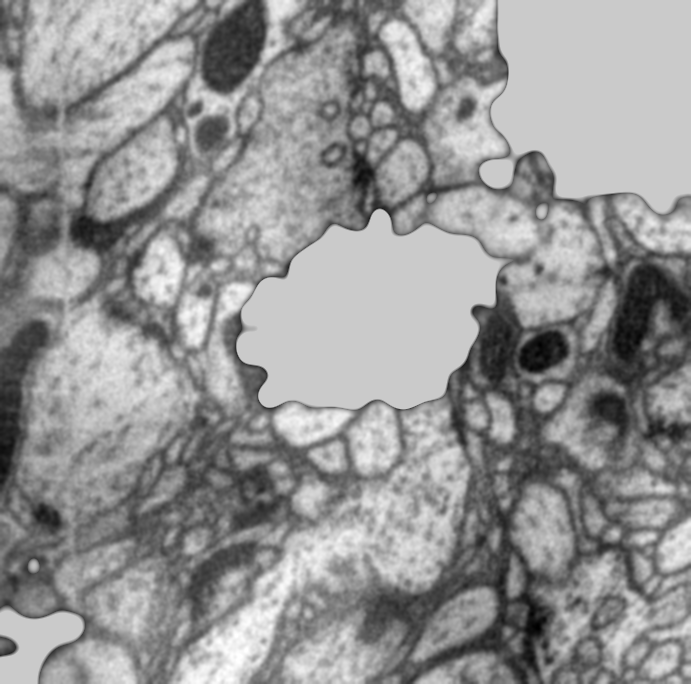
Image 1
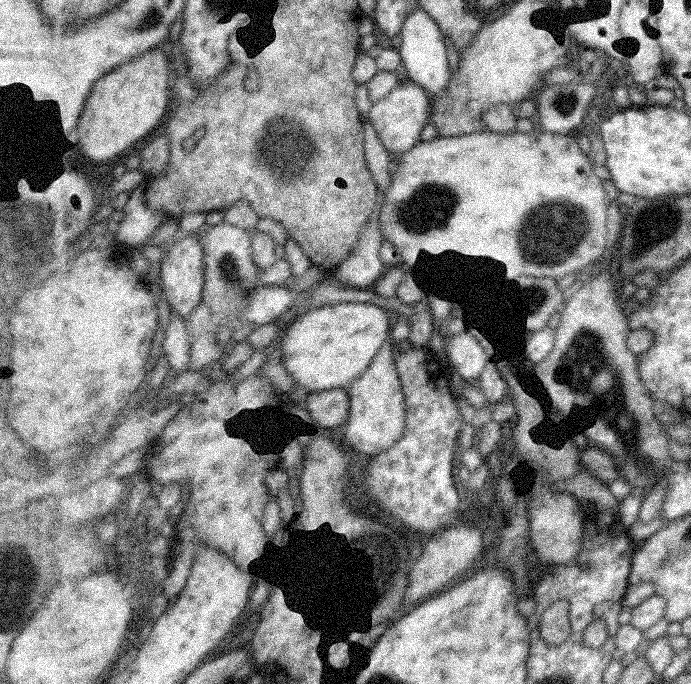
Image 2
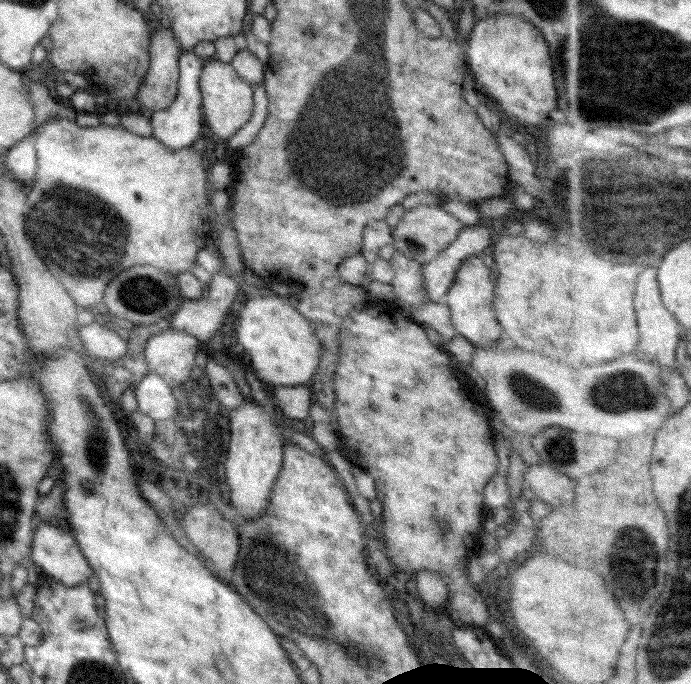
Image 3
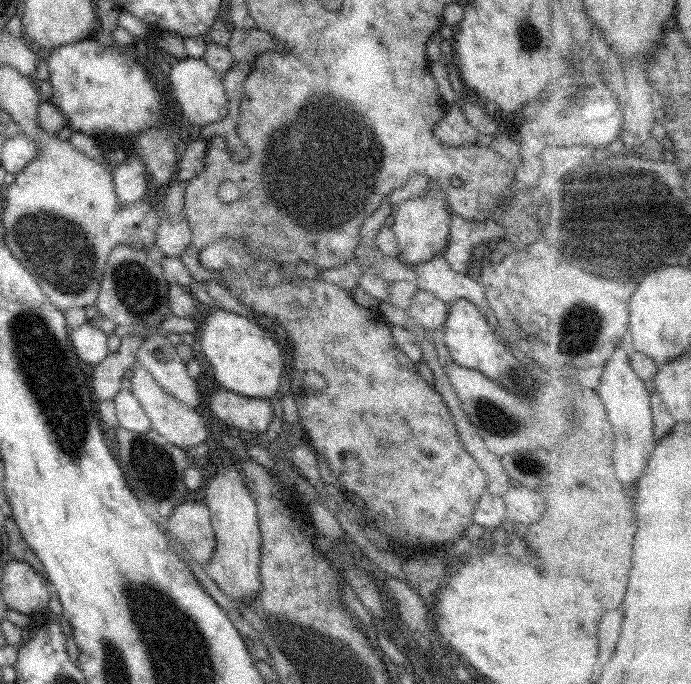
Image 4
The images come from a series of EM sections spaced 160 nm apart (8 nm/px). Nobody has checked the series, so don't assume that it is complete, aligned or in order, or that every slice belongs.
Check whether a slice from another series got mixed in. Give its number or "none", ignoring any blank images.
none

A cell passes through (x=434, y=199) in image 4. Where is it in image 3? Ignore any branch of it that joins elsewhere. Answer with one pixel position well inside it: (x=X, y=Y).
(x=423, y=234)

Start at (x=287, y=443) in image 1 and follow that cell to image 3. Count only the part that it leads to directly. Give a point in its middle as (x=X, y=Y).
(x=282, y=349)

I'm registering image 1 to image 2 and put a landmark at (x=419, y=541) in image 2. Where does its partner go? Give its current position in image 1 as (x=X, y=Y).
(x=430, y=593)

